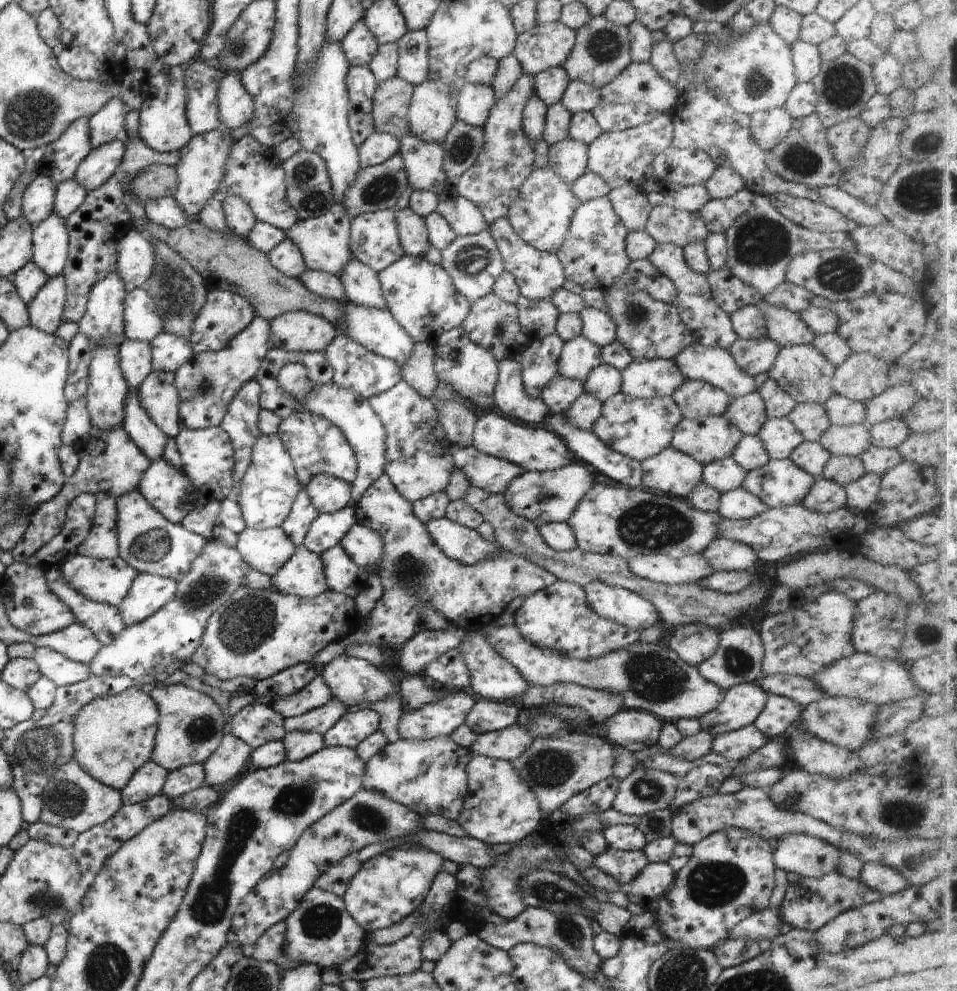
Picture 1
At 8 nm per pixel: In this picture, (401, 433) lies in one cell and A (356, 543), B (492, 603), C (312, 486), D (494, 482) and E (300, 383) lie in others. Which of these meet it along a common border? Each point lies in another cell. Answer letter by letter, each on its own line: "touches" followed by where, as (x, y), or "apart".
A: apart
B: touches (395, 489)
C: apart
D: touches (451, 457)
E: touches (383, 430)

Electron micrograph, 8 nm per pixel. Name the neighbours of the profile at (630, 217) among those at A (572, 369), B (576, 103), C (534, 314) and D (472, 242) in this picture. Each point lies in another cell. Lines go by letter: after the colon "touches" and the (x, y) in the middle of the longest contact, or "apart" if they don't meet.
A: apart
B: apart
C: apart
D: apart

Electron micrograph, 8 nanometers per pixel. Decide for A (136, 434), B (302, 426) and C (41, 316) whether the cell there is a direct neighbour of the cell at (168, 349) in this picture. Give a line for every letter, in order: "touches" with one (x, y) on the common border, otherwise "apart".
A: apart
B: apart
C: apart

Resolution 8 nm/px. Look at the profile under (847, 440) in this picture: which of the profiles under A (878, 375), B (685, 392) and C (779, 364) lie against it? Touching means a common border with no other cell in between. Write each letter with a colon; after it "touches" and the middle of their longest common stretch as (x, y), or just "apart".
A: apart
B: apart
C: apart

